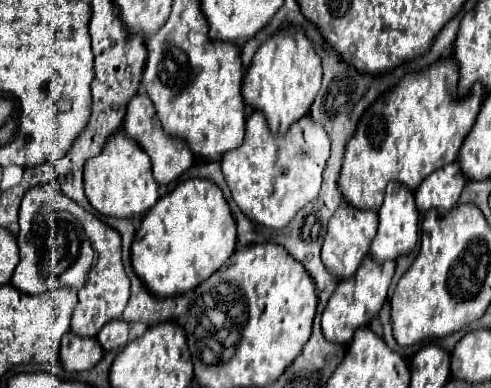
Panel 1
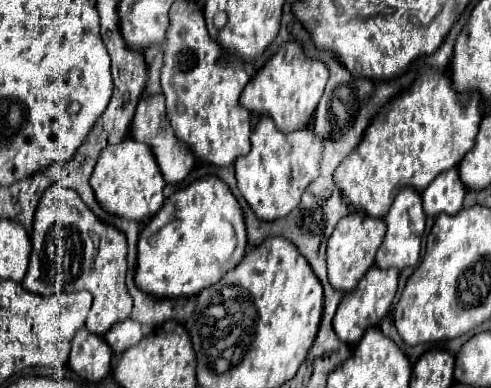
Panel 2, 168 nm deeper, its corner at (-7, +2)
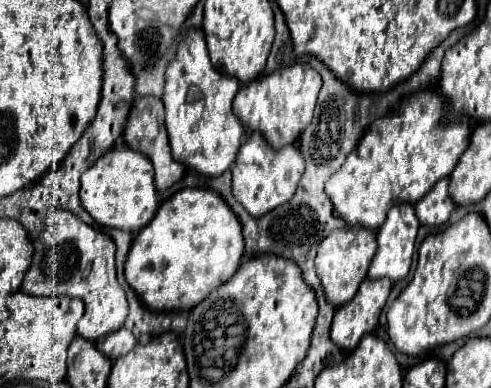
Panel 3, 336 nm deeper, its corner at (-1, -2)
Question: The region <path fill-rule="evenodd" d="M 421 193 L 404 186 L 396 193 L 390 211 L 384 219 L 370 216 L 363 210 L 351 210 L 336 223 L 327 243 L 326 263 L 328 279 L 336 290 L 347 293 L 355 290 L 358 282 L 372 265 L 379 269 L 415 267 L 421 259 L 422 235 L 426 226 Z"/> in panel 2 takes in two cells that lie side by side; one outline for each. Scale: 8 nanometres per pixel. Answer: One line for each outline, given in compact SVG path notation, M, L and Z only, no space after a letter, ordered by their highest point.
M404 186L396 193L390 211L384 218L385 235L378 247L375 266L379 269L396 268L401 272L404 268L415 267L421 259L422 235L426 226L427 214L424 212L421 193L409 186Z
M353 209L336 223L325 253L328 279L336 290L341 290L342 293L355 290L364 274L375 265L375 257L384 240L385 230L387 229L384 219L370 216L363 210Z

